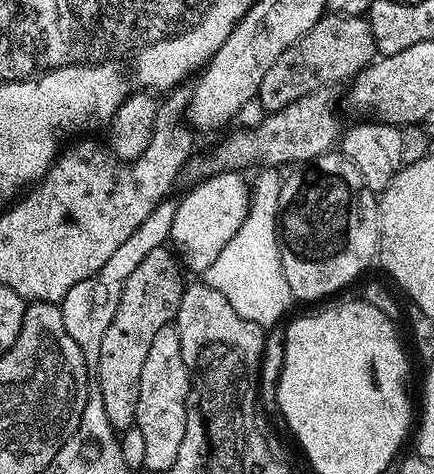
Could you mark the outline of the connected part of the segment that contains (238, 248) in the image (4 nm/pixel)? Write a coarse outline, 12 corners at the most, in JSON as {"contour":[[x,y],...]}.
{"contour":[[260,169],[241,228],[204,271],[271,329],[294,303],[280,260],[282,175]]}

